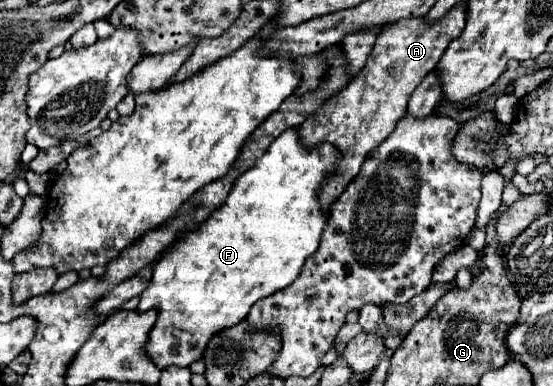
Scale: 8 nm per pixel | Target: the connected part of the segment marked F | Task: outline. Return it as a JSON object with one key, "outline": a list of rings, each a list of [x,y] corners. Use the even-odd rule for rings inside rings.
{"outline":[[[290,128],[284,136],[278,136],[272,142],[272,148],[268,148],[264,160],[260,160],[256,168],[250,168],[244,176],[236,178],[232,192],[220,208],[216,208],[192,232],[188,230],[186,236],[176,238],[172,248],[168,246],[166,252],[162,252],[160,262],[152,266],[154,276],[150,286],[142,292],[138,304],[138,310],[160,310],[146,344],[148,356],[158,368],[172,364],[190,366],[194,360],[200,360],[212,332],[238,324],[260,298],[290,286],[298,278],[304,262],[314,256],[320,246],[320,238],[330,216],[330,210],[324,210],[320,204],[320,192],[324,182],[336,174],[340,162],[342,152],[334,144],[324,142],[314,148],[304,148],[298,128]]]}

